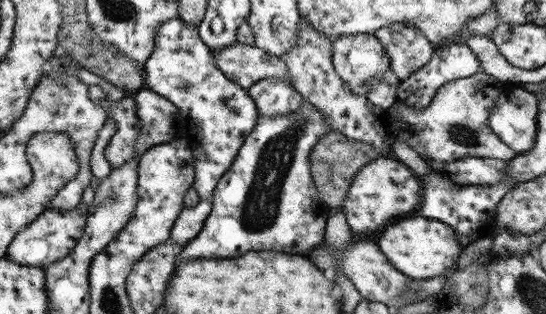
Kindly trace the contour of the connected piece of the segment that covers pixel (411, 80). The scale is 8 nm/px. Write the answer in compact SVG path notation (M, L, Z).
M466 44L450 45L435 49L431 59L422 68L413 72L406 80L400 81L397 88L397 97L406 105L417 108L426 108L432 101L438 88L458 78L468 78L482 70L480 59Z

